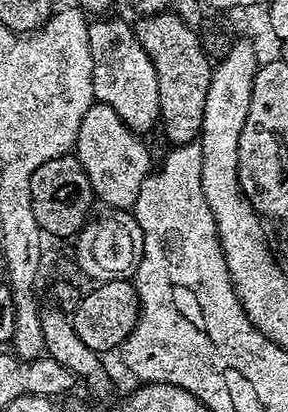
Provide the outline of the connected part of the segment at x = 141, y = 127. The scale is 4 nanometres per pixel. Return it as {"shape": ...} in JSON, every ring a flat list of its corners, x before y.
{"shape":[[97,18,89,25,89,45,93,63,93,94,96,103,111,106,119,118,131,131,146,134,158,127,161,111,159,110,159,78,155,66,137,41,137,34,132,23,125,20]]}

